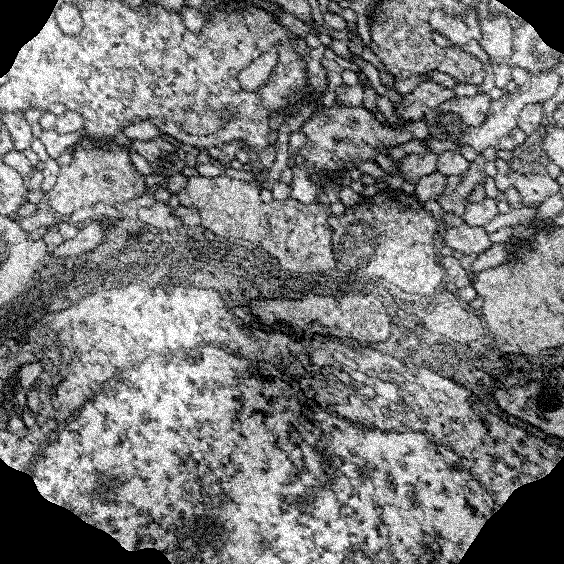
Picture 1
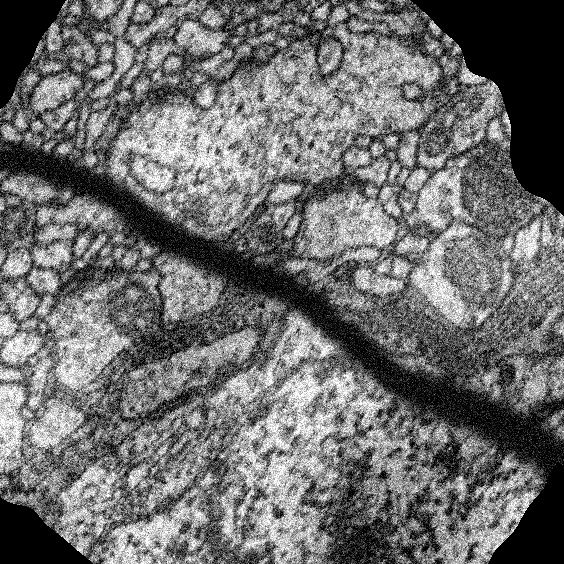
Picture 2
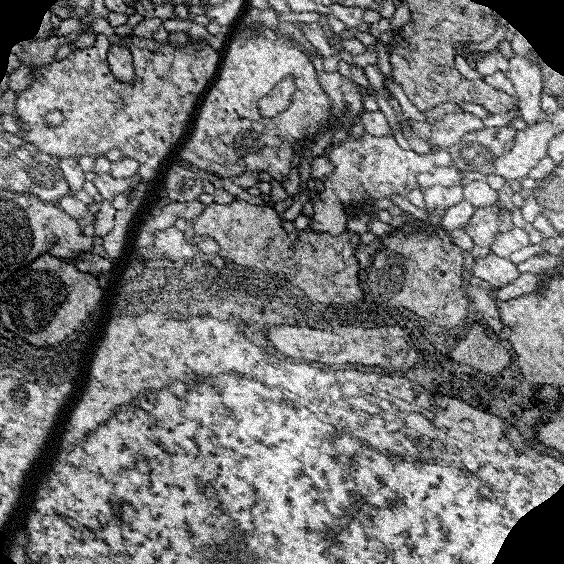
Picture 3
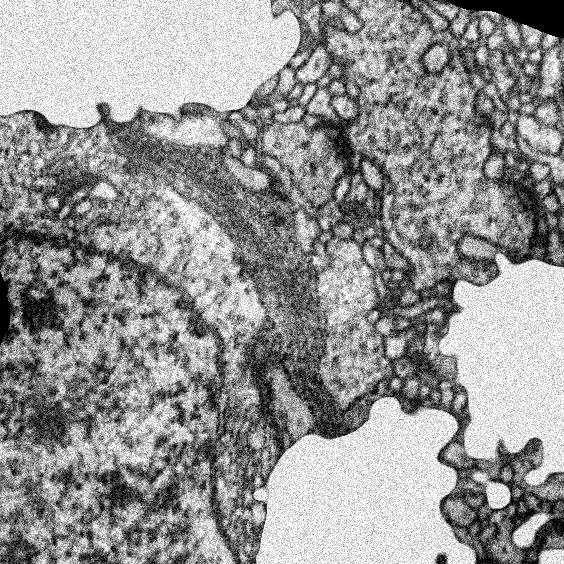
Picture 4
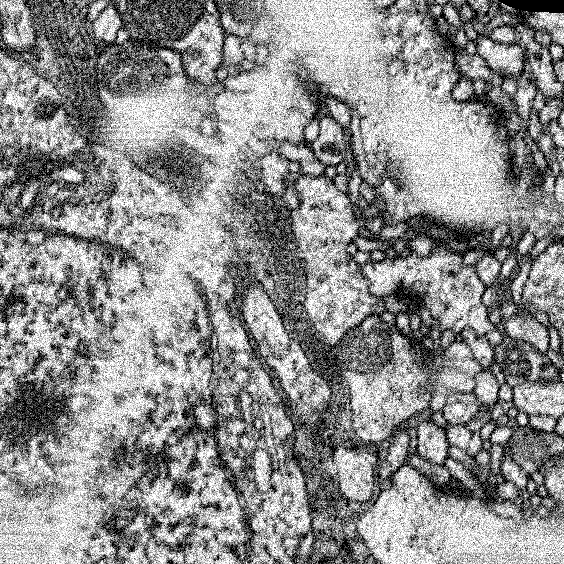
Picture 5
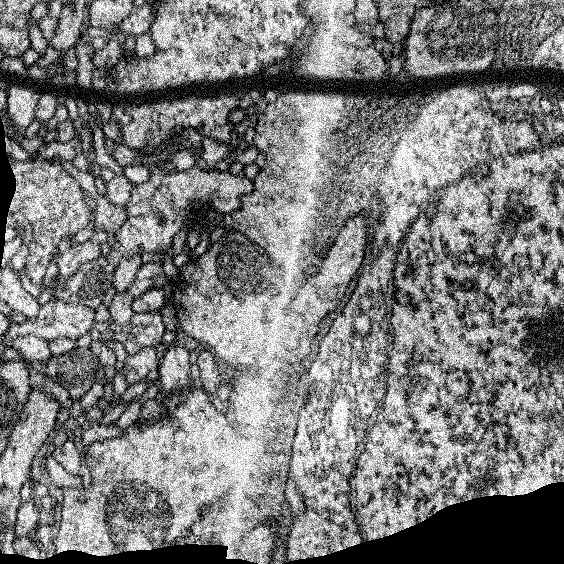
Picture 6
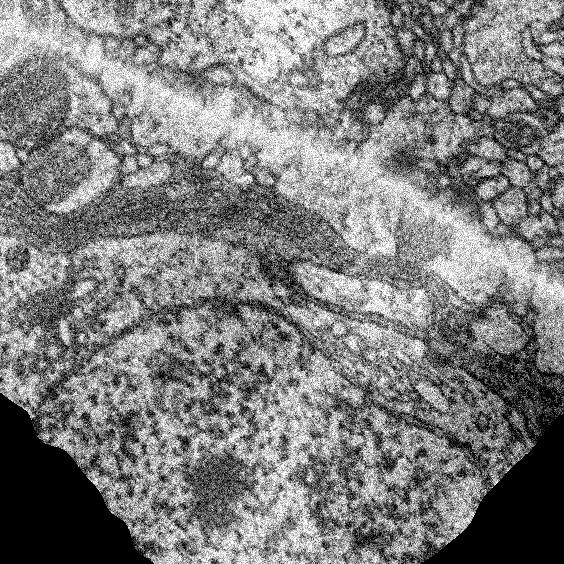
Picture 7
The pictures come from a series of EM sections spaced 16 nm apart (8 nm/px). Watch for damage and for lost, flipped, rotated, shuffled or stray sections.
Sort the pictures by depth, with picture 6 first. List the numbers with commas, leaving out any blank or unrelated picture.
6, 7, 5, 3, 2, 1, 4

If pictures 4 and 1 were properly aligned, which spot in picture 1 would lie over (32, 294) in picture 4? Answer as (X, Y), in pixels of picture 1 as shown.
(86, 486)

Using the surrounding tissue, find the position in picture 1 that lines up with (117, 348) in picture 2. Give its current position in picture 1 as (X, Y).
(379, 271)

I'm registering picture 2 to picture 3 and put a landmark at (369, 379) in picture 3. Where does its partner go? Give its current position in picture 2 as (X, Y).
(174, 414)

